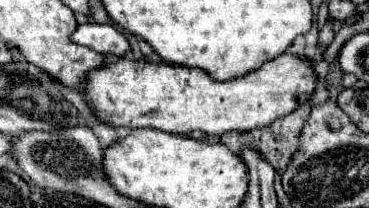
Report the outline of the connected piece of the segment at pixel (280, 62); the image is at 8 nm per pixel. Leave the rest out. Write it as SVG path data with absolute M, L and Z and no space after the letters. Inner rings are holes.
M285 52L253 74L233 82L215 82L197 68L119 58L89 72L85 102L113 128L155 128L175 134L201 130L209 136L249 132L291 114L317 90L319 76L305 56Z

